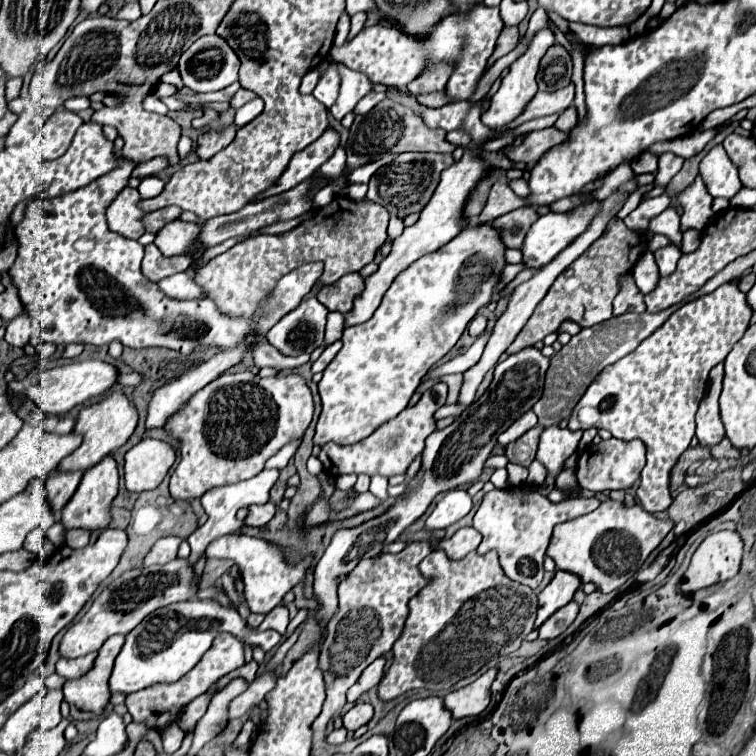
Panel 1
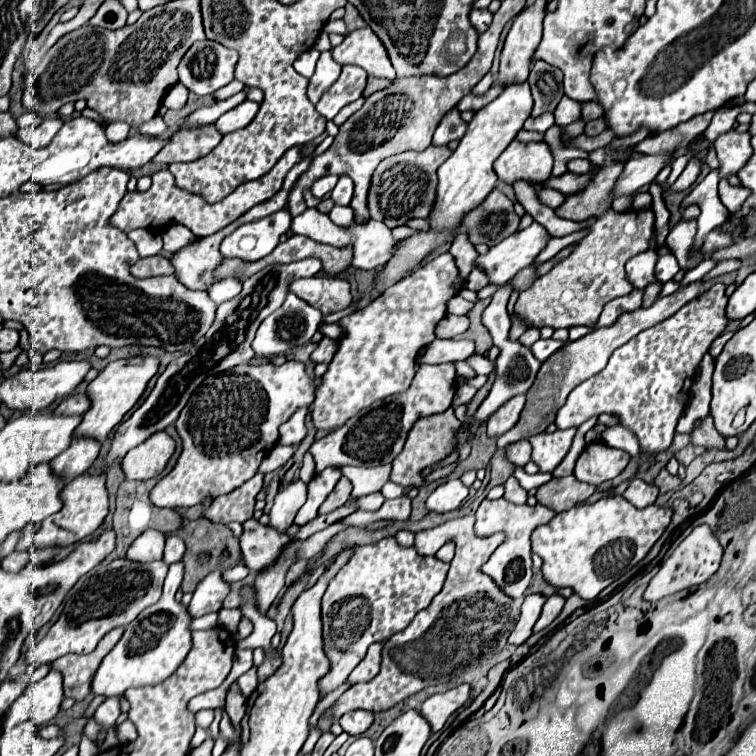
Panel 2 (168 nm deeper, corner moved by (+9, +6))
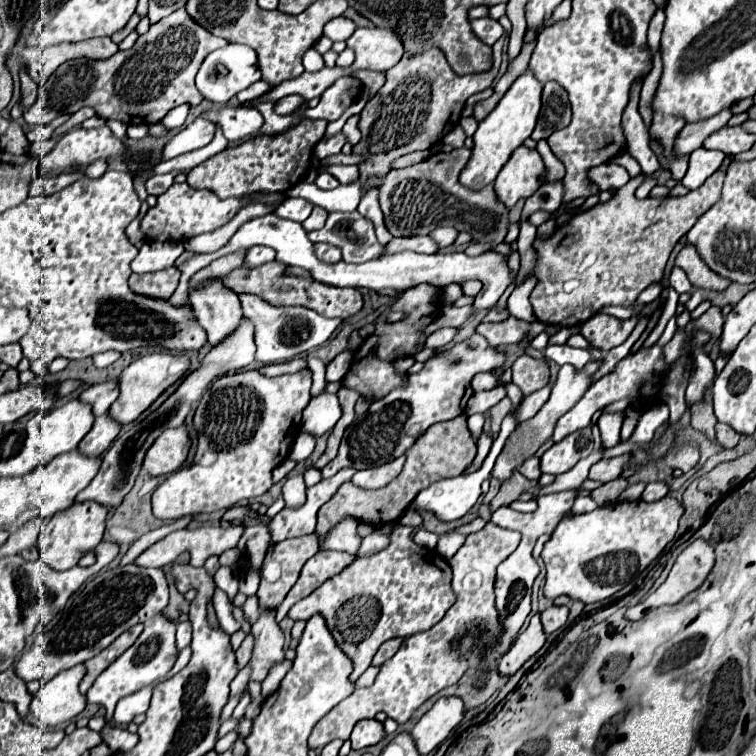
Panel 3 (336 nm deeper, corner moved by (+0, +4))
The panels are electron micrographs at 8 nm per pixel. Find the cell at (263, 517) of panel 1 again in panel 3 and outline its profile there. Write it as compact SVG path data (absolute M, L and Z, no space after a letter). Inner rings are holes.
M309 533L309 535L303 535L303 537L295 537L295 539L285 539L285 541L279 541L275 545L271 545L267 549L267 555L265 555L265 561L261 565L261 583L259 583L259 591L257 591L257 597L259 597L259 607L261 609L273 609L273 607L279 607L281 601L285 599L285 595L289 593L289 589L295 585L297 577L299 577L299 571L301 567L319 551L319 537L315 537L315 533Z

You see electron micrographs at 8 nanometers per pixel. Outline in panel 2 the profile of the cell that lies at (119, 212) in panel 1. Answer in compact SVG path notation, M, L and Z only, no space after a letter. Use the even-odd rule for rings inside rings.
M294 147L294 151L288 151L278 163L276 167L266 173L262 179L256 179L254 183L244 183L240 185L238 189L234 189L228 197L224 197L222 201L218 203L206 203L200 195L194 195L194 193L188 193L180 187L176 187L176 181L174 181L174 175L168 171L168 169L162 169L156 173L156 179L152 181L152 187L144 193L140 191L134 191L134 193L126 193L126 197L122 199L114 219L110 219L110 223L122 231L132 231L132 229L150 229L150 231L162 231L166 229L170 223L178 223L178 225L184 225L188 227L194 235L198 237L208 237L208 235L214 235L216 231L224 229L226 225L230 225L232 221L236 221L240 215L244 215L248 209L252 209L254 205L270 199L274 193L280 191L282 187L282 181L286 177L286 173L296 165L300 163L304 157L300 153L300 147Z

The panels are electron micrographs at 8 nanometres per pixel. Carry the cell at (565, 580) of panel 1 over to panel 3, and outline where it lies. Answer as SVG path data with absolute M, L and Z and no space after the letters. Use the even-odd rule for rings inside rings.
M537 613L531 617L529 627L517 637L511 649L499 659L499 673L513 675L529 657L533 657L543 647L543 643L545 643L545 633L543 633L543 625Z

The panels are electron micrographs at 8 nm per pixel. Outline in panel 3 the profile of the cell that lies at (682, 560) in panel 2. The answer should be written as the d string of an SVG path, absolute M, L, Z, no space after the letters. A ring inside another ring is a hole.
M695 539L677 557L677 561L675 561L669 577L665 579L665 583L655 593L651 593L645 601L627 609L625 617L631 621L637 621L649 609L679 603L687 593L691 593L703 585L703 581L711 573L713 565L715 565L713 545L705 539Z

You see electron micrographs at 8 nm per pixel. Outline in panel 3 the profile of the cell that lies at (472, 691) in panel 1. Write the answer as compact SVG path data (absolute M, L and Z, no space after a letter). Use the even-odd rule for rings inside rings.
M441 697L415 725L411 731L417 749L421 755L427 755L441 741L449 737L449 733L461 723L465 713L463 699L459 697Z

